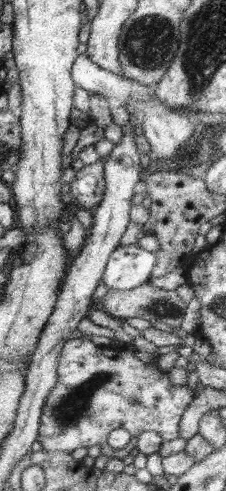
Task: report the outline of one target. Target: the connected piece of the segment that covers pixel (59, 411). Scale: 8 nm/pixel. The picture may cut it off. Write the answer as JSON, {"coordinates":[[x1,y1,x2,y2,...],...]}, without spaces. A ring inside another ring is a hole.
{"coordinates":[[69,339,64,345,58,358,58,378,56,385,46,398,41,417,37,441,47,452,68,452,79,447,89,448,94,445,101,446,101,453,109,458,123,460,130,455,138,443,138,435,144,431,154,431,162,437,163,442,170,442,181,435,182,413,189,407,196,395,190,393,187,385,172,385,166,373,154,364,146,364,137,353,129,353,126,346,98,347,91,339],[116,429,126,429,132,440,122,449,114,449,108,445,110,433]]}

